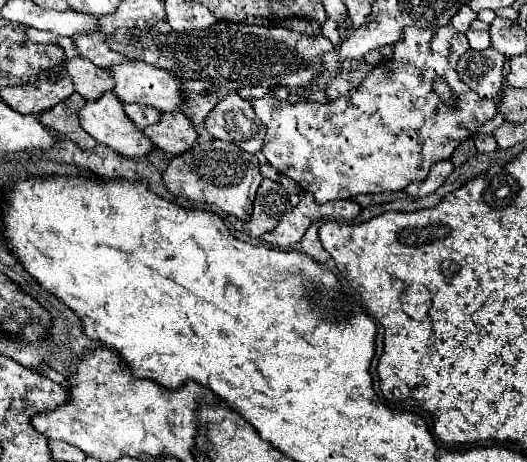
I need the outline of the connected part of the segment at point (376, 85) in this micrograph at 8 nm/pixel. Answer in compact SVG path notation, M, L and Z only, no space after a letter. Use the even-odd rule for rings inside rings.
M452 24L424 30L408 26L404 28L402 40L394 44L394 56L368 72L360 88L352 88L348 96L340 96L326 104L298 102L292 106L286 100L278 100L274 94L250 100L256 116L266 126L262 154L278 172L298 182L304 192L310 192L316 202L348 200L358 194L396 192L404 190L412 182L426 180L430 168L438 160L448 160L462 140L474 136L486 120L496 116L492 100L480 98L456 74L456 62L468 48L466 34L456 32ZM436 76L444 76L448 86L454 90L458 96L458 108L444 108L440 98L432 92Z

